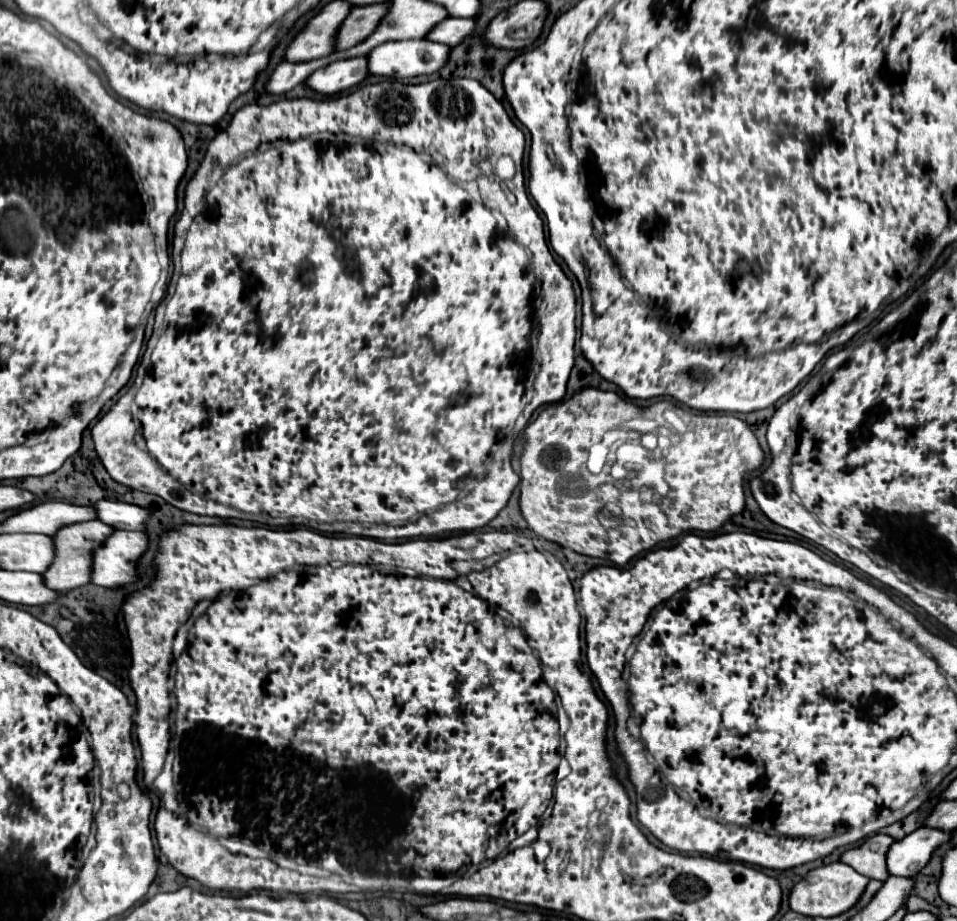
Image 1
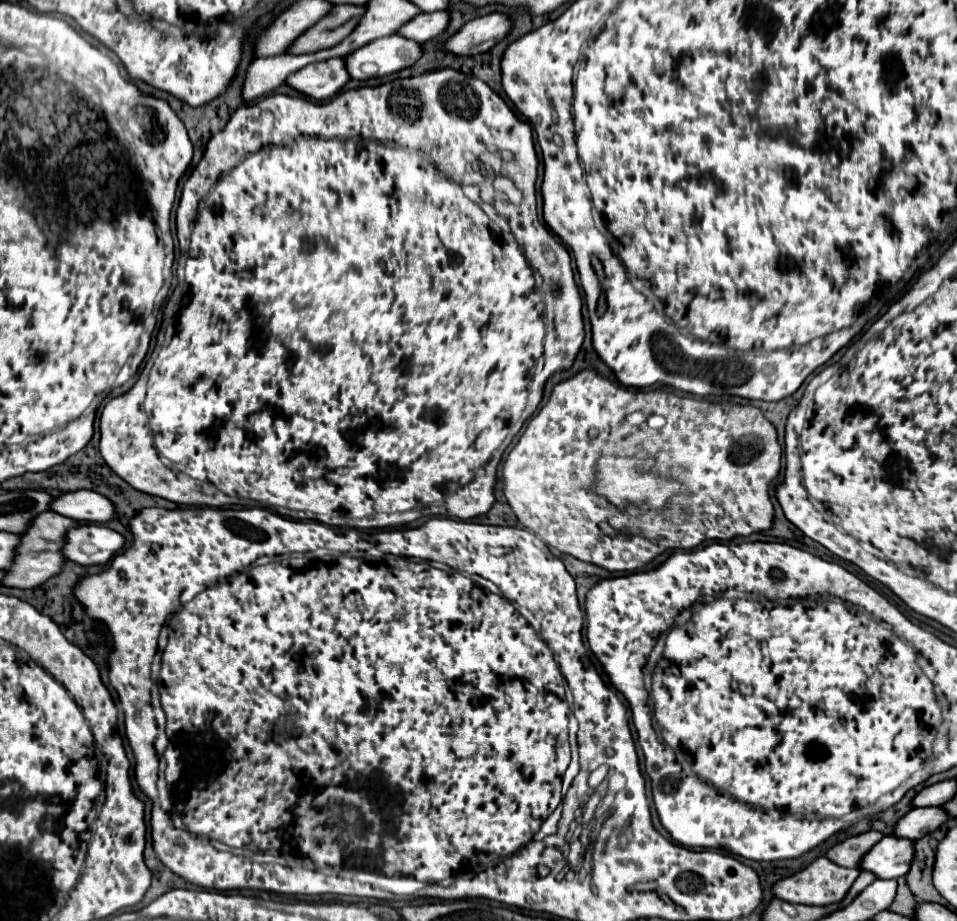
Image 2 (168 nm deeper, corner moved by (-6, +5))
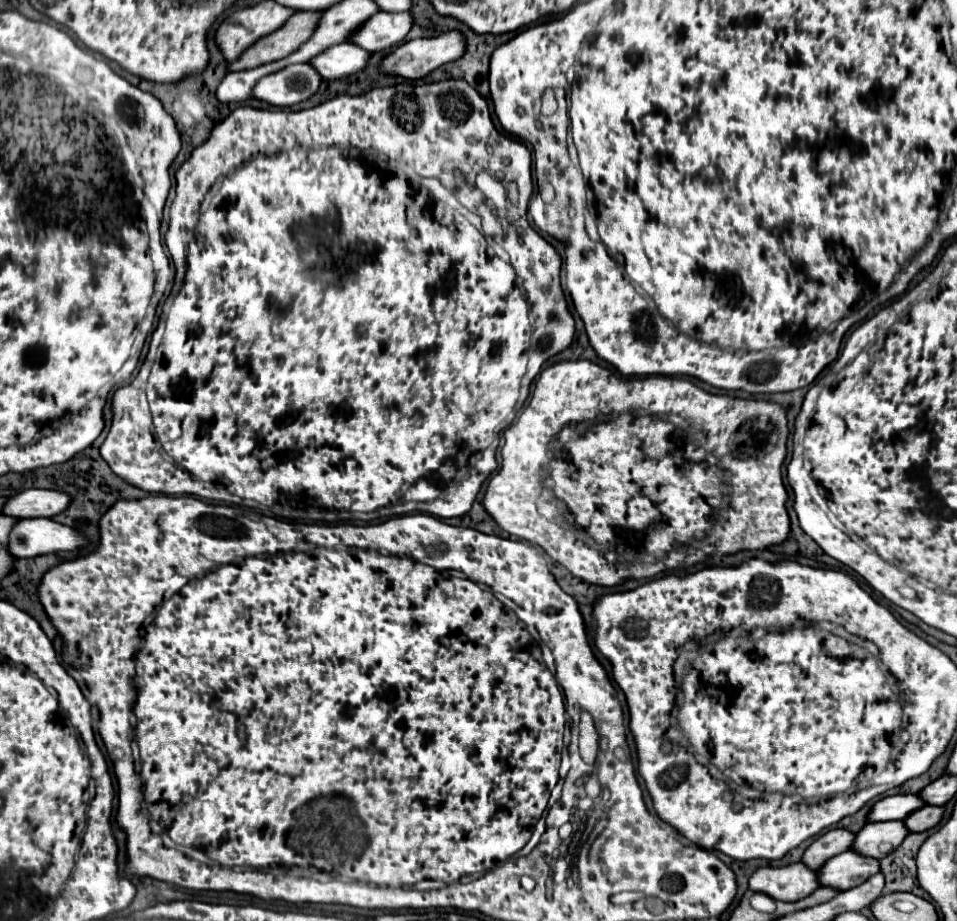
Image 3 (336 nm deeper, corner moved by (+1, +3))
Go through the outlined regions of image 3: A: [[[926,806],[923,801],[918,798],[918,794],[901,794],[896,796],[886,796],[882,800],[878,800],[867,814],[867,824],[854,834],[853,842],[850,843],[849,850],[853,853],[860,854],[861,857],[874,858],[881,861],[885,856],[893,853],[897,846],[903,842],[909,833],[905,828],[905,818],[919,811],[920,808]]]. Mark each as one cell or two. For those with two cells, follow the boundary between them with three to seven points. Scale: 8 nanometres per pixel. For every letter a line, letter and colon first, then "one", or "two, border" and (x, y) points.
A: two, border (903, 821), (892, 819), (889, 821), (867, 823)

